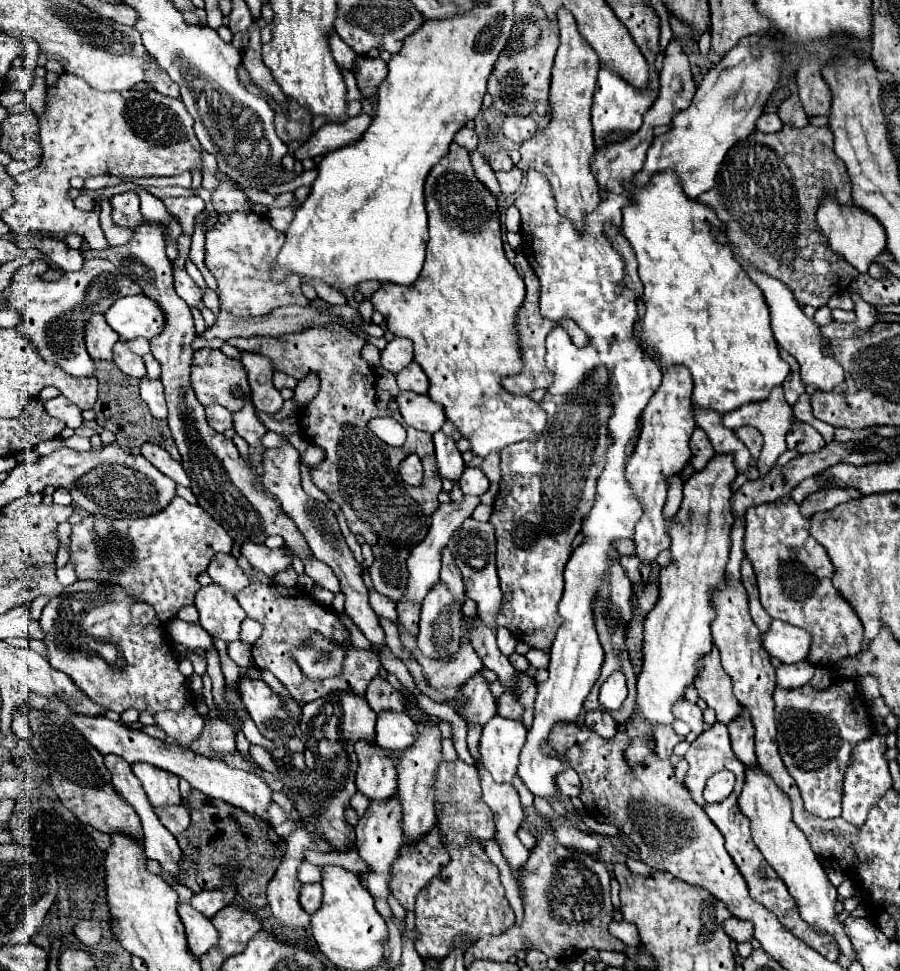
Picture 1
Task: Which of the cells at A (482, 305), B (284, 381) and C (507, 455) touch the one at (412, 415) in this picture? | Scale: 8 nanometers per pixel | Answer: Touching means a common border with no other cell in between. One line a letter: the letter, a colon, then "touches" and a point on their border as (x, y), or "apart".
A: touches (439, 403)
B: apart
C: apart

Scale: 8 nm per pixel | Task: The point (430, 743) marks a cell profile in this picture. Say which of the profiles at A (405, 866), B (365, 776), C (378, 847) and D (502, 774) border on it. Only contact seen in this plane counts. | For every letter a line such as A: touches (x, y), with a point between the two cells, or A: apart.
A: touches (421, 836)
B: touches (397, 775)
C: touches (401, 818)
D: apart

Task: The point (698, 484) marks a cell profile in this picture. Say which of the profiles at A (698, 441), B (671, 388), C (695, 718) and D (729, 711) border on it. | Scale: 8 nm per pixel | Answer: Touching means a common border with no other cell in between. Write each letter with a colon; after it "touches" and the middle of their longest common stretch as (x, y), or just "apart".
A: touches (707, 463)
B: touches (668, 535)
C: touches (672, 707)
D: touches (699, 660)

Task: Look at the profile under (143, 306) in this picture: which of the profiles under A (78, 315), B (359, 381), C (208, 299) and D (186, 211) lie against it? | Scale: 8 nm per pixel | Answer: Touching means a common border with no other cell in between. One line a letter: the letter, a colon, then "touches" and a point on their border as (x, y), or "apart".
A: touches (120, 297)
B: apart
C: apart
D: apart

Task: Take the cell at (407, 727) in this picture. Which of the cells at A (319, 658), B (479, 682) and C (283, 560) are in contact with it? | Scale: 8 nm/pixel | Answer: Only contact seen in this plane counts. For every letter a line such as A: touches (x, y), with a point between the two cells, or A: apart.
A: apart
B: apart
C: apart

